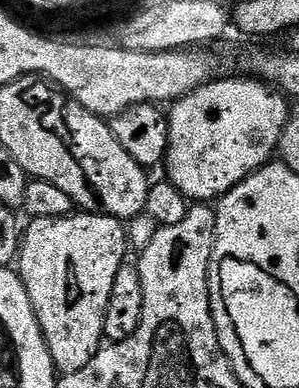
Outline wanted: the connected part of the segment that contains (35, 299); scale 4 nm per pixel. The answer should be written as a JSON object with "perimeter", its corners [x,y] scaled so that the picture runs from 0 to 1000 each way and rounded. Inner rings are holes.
{"perimeter":[[[244,549],[164,564],[107,564],[94,598],[74,606],[64,629],[60,706],[80,727],[100,781],[117,784],[134,856],[174,912],[174,936],[191,959],[268,956],[334,902],[351,881],[348,809],[368,776],[368,755],[381,745],[381,714],[395,714],[395,693],[421,675],[421,585],[411,572],[365,554],[318,549]]]}

